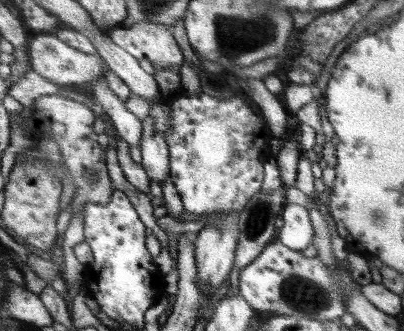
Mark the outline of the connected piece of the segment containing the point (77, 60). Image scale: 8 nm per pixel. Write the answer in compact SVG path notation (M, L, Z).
M38 34L28 44L28 62L30 69L39 73L57 86L69 86L73 83L83 84L95 81L106 73L106 63L101 57L91 57L89 53L81 53L54 34Z

